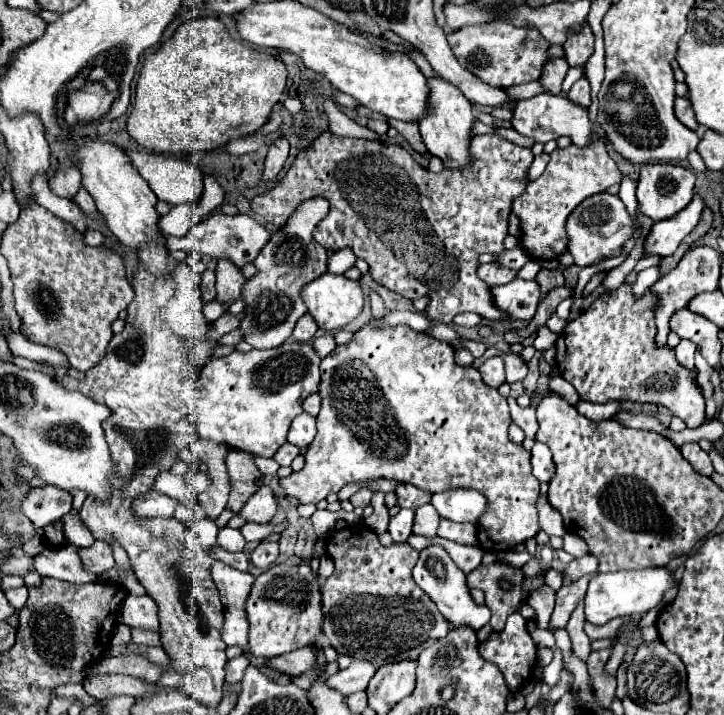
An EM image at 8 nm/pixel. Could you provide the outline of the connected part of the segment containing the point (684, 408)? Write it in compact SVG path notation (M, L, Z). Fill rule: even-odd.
M622 283L616 291L600 295L578 319L570 321L556 341L556 363L560 375L570 381L578 395L592 403L608 401L634 401L634 403L656 403L668 407L680 417L690 429L704 423L704 393L696 383L698 371L682 367L676 359L676 351L670 345L658 347L656 343L656 295L646 289L642 297L634 297L630 283Z

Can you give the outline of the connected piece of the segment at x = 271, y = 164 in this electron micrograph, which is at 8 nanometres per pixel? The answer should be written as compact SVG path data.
M276 137L268 149L268 157L266 157L266 163L264 163L264 179L272 181L276 179L276 175L280 173L284 161L288 159L288 149L290 149L290 143L286 137Z

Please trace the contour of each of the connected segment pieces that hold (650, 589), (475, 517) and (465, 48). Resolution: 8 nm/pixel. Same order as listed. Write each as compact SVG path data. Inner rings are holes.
M644 567L644 569L622 569L616 573L598 573L590 579L584 611L590 623L602 625L614 617L632 615L632 613L648 613L650 609L662 607L662 597L668 589L678 583L672 567Z
M452 489L434 493L430 503L436 507L440 517L474 525L478 525L484 511L488 511L488 499L476 489Z
M486 23L484 27L462 27L446 35L458 63L492 87L510 87L536 81L546 63L550 43L536 31L520 31L510 23Z

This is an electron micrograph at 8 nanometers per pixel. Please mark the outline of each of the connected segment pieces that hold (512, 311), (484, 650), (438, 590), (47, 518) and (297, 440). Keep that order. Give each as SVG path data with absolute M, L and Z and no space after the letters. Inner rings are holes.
M514 279L506 285L492 287L494 305L508 313L510 319L532 319L540 301L540 291L534 281Z
M512 613L512 615L506 619L504 629L502 629L502 631L494 631L486 641L482 641L482 643L478 645L478 651L480 651L480 655L482 655L486 661L494 663L494 665L502 671L502 675L504 675L504 679L506 679L506 685L508 685L508 689L510 689L512 693L516 693L518 689L524 687L524 683L530 681L530 677L532 677L532 673L534 673L534 667L536 667L536 663L538 663L536 645L532 643L532 637L530 637L530 633L528 633L528 629L526 629L526 619L524 619L520 613Z
M428 545L420 551L420 559L414 567L414 581L416 585L432 597L432 601L438 605L438 609L444 613L446 619L450 619L452 627L456 625L470 625L472 629L480 629L490 621L490 609L486 605L476 605L470 597L470 591L466 587L466 575L456 567L456 563L450 559L448 551L442 545Z
M50 485L32 487L22 499L20 509L34 523L36 529L42 529L62 519L72 509L72 495Z
M300 413L288 431L288 443L306 449L316 437L316 417L308 415L308 413Z

